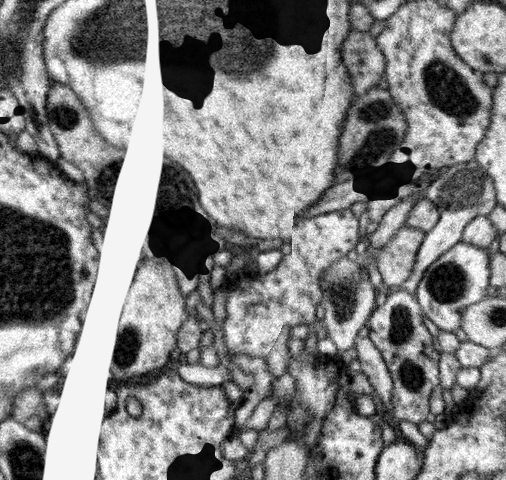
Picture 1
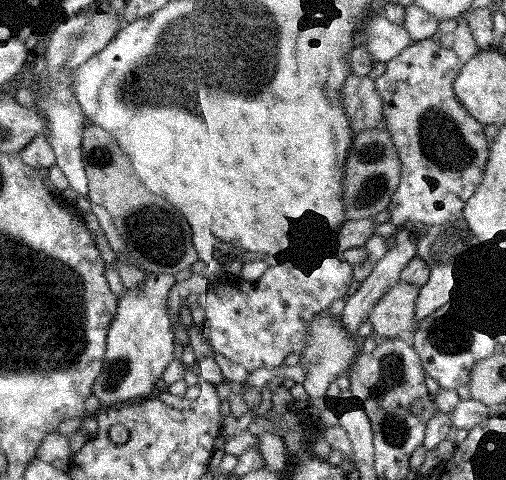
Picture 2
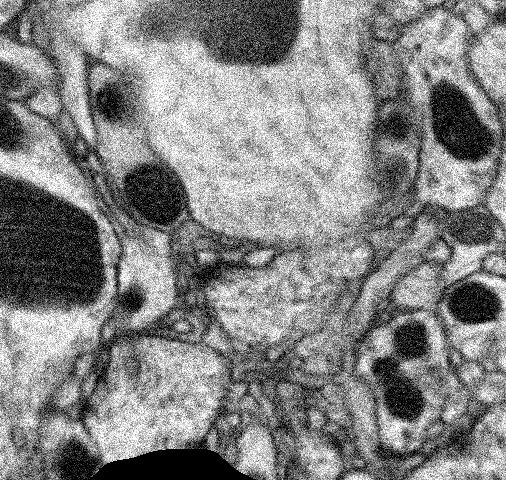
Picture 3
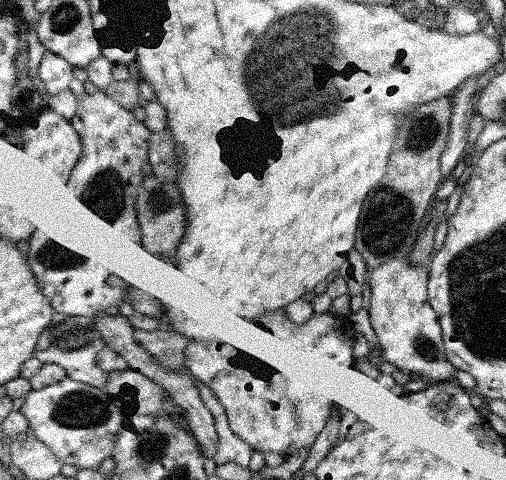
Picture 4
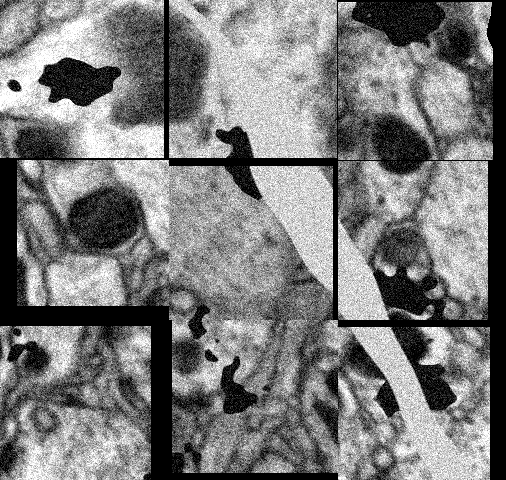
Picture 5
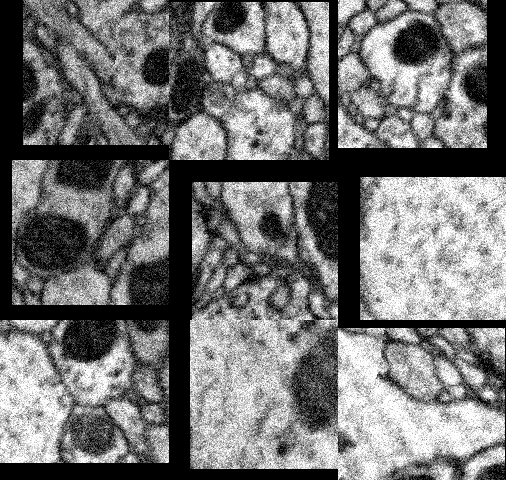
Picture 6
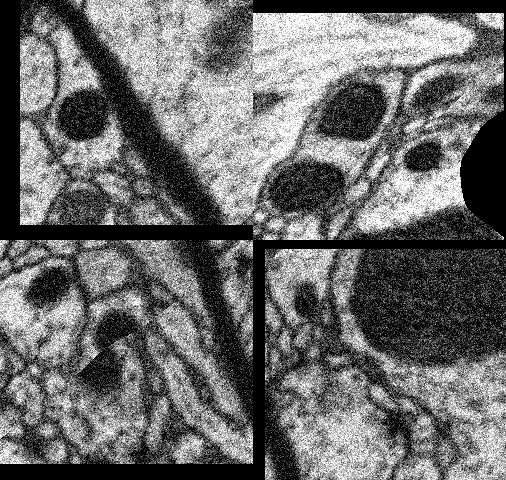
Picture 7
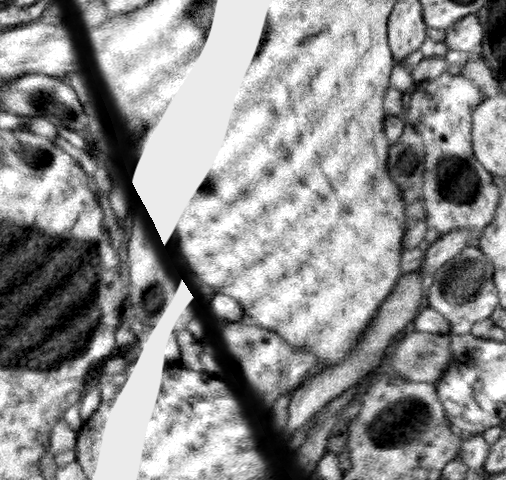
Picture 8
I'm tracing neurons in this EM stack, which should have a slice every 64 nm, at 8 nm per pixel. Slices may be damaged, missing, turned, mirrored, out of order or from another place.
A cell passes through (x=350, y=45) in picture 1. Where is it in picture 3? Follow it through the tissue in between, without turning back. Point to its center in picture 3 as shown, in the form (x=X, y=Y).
(x=384, y=67)

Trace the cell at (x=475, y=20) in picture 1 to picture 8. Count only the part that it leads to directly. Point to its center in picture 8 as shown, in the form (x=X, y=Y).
(x=502, y=140)

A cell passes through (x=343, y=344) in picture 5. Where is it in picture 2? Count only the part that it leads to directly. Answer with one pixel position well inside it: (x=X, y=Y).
(x=394, y=315)

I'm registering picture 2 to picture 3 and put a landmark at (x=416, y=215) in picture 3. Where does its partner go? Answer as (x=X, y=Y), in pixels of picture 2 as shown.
(x=395, y=232)

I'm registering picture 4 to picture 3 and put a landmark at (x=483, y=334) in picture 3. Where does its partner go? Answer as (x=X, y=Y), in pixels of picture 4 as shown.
(x=76, y=440)

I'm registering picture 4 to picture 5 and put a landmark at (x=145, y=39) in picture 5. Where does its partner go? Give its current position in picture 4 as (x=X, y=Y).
(x=291, y=46)

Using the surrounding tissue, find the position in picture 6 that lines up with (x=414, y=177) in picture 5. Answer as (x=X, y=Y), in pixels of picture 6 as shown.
(x=74, y=365)

